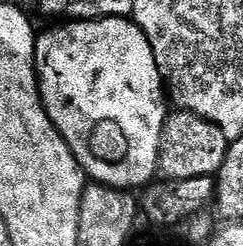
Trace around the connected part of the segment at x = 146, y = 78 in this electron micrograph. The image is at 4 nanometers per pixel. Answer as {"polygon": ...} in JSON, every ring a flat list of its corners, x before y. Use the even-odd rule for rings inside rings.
{"polygon":[[112,16,107,20,76,20,63,25,63,28,48,29,36,40,38,92,42,95,42,105,46,108,48,118,56,126,58,133,65,138,66,144,73,151,73,156,77,158,78,165,91,181,99,180,110,188,138,188,146,183,149,185,158,172,158,159,163,159,164,156,164,137,168,127,168,111,166,112,168,93,162,83,162,75,156,66,156,58,152,54,152,46,148,38,133,19,121,16]]}

